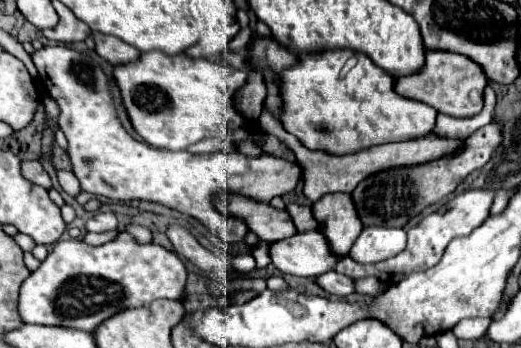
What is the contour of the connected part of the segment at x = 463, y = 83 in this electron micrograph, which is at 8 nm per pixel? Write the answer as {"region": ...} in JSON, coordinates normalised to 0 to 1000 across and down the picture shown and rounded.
{"region":[[[818,144],[818,184],[798,213],[760,224],[756,264],[787,287],[814,293],[829,305],[837,322],[848,322],[871,339],[902,339],[925,316],[925,299],[929,299],[925,270],[933,241],[937,241],[933,213],[925,213],[925,195],[902,167],[875,149]]]}

